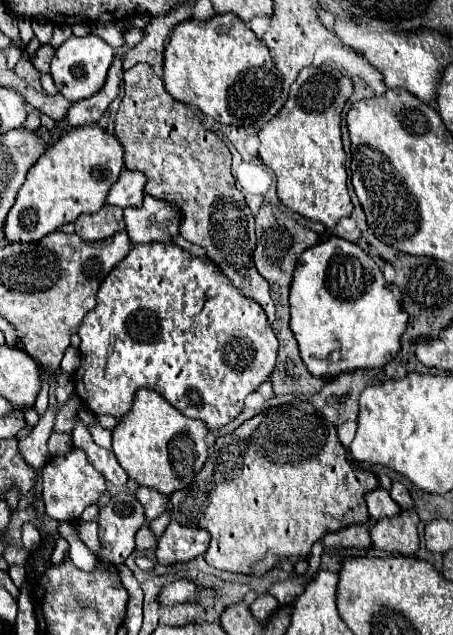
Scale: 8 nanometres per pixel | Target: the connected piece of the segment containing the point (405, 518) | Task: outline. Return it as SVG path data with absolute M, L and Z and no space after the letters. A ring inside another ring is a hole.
M403 510L393 518L381 518L371 528L373 548L385 552L401 552L413 556L419 548L419 514L411 510Z

